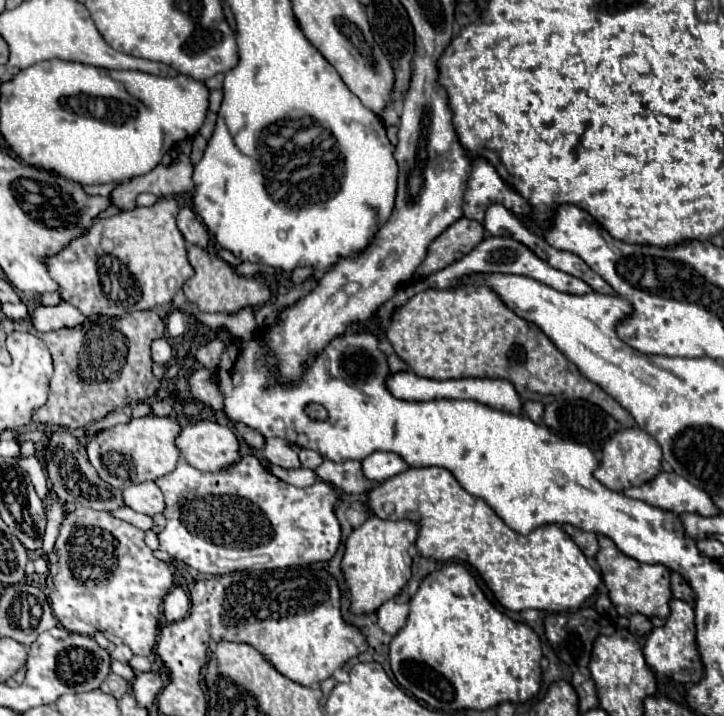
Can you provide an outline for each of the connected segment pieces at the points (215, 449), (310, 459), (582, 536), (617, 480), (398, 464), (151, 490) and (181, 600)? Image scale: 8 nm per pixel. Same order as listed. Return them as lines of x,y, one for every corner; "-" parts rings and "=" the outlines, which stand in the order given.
210,420
182,426
174,444
190,466
204,472
222,470
240,456
240,442
232,428
=
300,448
300,450
298,450
298,456
300,456
300,462
302,462
302,466
304,466
304,468
316,470
316,468
322,464
322,456
320,456
316,450
=
564,524
562,528
564,528
566,534
578,544
578,548
586,554
586,558
592,562
594,556
596,556
596,552
598,552
598,540
596,540
596,534
592,534
592,532
584,532
584,530
574,528
574,526
570,526
570,524
=
622,428
618,430
602,448
602,460
600,466
594,470
594,478
602,482
610,490
624,490
628,486
640,486
642,482
648,482
654,478
654,474
660,472
662,462
662,450
650,434
646,434
642,428
=
374,452
362,460
362,468
364,468
364,474
368,480
382,482
386,478
392,478
392,476
408,470
410,466
398,454
=
142,482
142,484
134,484
134,486
124,488
122,500
128,508
148,514
148,516
164,510
162,492
158,490
158,486
154,486
154,482
=
174,586
170,590
170,594
164,598
164,604
166,604
166,618
168,620
180,620
186,610
188,610
188,594
180,588
180,586

